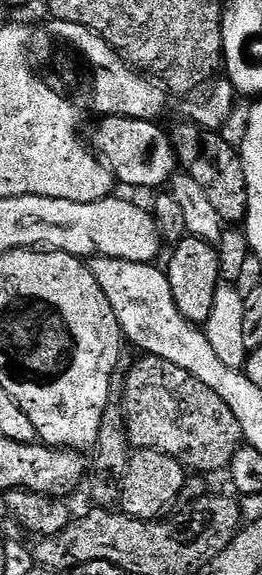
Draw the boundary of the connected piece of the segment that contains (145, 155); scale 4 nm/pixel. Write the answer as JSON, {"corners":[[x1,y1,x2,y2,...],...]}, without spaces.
{"corners":[[129,117,99,118,96,130,90,136,90,145,109,169,117,182,133,185,136,189,159,190,171,182,178,169,176,149,169,130,156,121,143,121]]}

